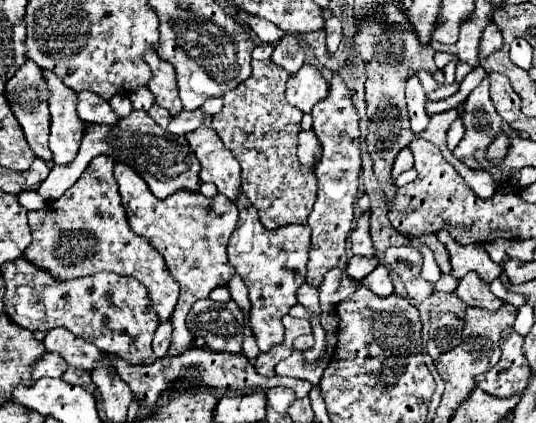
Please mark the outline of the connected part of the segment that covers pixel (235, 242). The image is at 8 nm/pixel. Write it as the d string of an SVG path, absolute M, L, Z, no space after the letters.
M244 194L238 196L236 204L240 210L240 222L228 244L228 260L250 290L248 326L256 338L258 348L264 352L282 344L282 316L286 316L296 304L296 290L306 282L304 276L310 248L310 226L284 226L278 230L266 230L258 218L258 212Z

